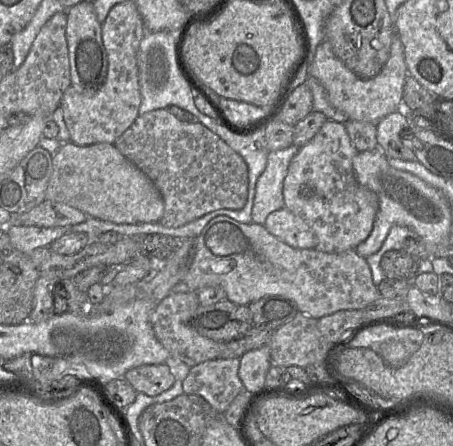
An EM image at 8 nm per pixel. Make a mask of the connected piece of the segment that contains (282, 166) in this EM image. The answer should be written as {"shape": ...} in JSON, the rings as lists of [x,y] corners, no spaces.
{"shape":[[[294,144],[283,150],[268,152],[266,168],[256,183],[252,222],[264,225],[270,213],[285,207],[283,184],[298,150]]]}

